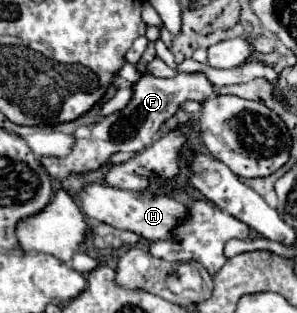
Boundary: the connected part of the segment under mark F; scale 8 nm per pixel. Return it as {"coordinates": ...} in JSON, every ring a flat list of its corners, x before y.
{"coordinates":[[148,43,142,59,136,63,136,69,142,73,140,79,136,83,132,83,132,99,130,103,122,109,116,111,108,117,104,117,102,121,94,123,90,129,90,137,86,139,76,139,72,145,72,153,66,157,42,157,40,163,46,167,46,171,50,173,50,177,54,179,66,179,72,173,86,173,86,171,94,171,100,165,104,165,110,155,114,153,138,153,140,149,144,149,146,145,150,145,160,129,160,125,170,119,186,101,202,101,206,99,214,87,208,83,206,77,200,75,176,75,172,79,160,79,154,77,146,71,146,65,154,59,154,45]]}

